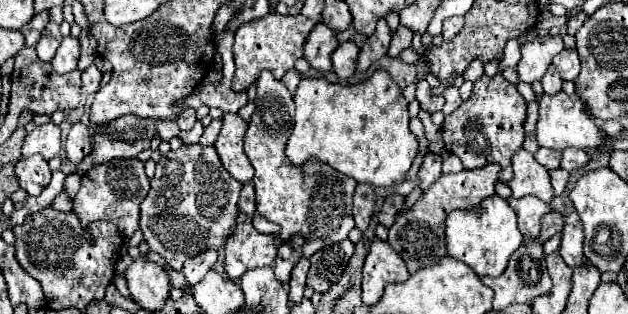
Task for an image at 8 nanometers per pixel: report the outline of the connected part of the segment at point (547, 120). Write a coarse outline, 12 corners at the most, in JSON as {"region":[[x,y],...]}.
{"region":[[520,82],[526,103],[539,104],[539,146],[599,148],[603,132],[579,96],[535,94]]}

